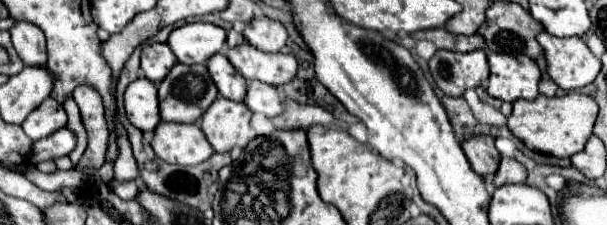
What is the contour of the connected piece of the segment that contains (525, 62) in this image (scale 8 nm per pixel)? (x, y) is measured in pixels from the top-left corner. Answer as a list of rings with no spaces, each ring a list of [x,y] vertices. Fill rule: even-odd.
[[[489,53],[487,61],[491,67],[487,85],[491,97],[509,103],[517,99],[533,101],[539,97],[541,71],[535,61],[531,61],[529,57],[511,57],[501,53]]]

